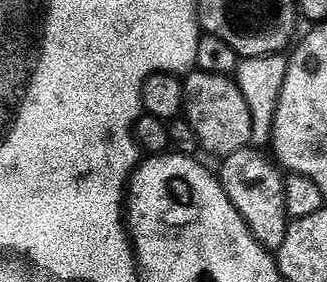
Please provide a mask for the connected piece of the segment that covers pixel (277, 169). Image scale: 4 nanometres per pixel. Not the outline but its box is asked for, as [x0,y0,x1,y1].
[219,147,291,251]

